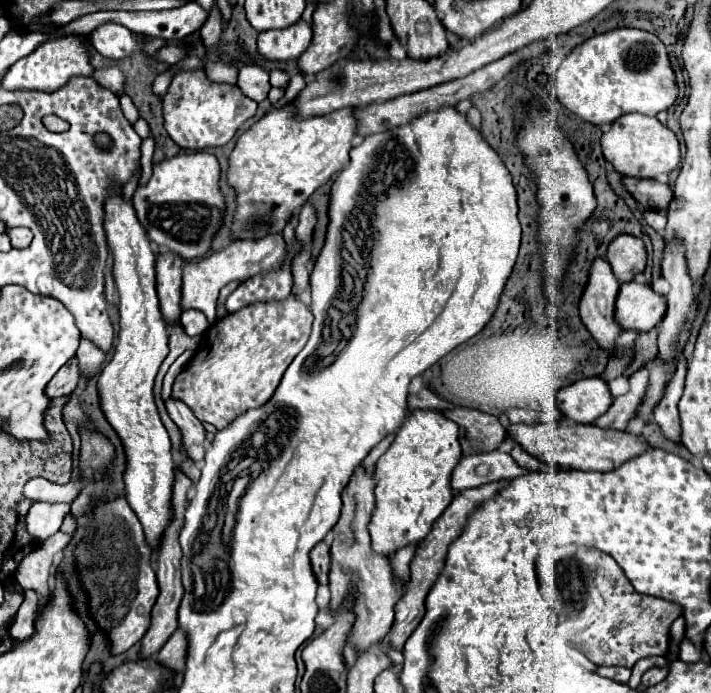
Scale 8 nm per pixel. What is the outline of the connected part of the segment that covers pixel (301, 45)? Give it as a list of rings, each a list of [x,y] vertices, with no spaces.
[[[299,21],[287,29],[263,31],[257,37],[259,55],[269,61],[289,61],[299,59],[309,47],[313,31],[305,21]]]

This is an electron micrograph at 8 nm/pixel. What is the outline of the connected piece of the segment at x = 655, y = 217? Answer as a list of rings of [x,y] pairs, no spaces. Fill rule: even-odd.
[[[647,211],[647,213],[645,213],[645,221],[647,221],[647,225],[651,225],[657,233],[661,233],[661,231],[665,229],[667,217],[665,217],[665,213],[659,213],[659,211]]]

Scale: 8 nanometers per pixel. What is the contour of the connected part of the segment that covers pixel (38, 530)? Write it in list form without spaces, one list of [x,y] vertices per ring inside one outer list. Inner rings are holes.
[[[33,503],[27,513],[27,533],[37,541],[45,541],[59,531],[61,521],[67,513],[69,503]]]

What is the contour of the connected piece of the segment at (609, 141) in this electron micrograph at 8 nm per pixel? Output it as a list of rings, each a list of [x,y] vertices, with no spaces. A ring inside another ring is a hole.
[[[629,113],[619,117],[611,129],[601,137],[605,161],[613,165],[617,173],[633,179],[653,179],[657,175],[669,175],[681,163],[681,147],[671,129],[661,125],[655,117]]]

